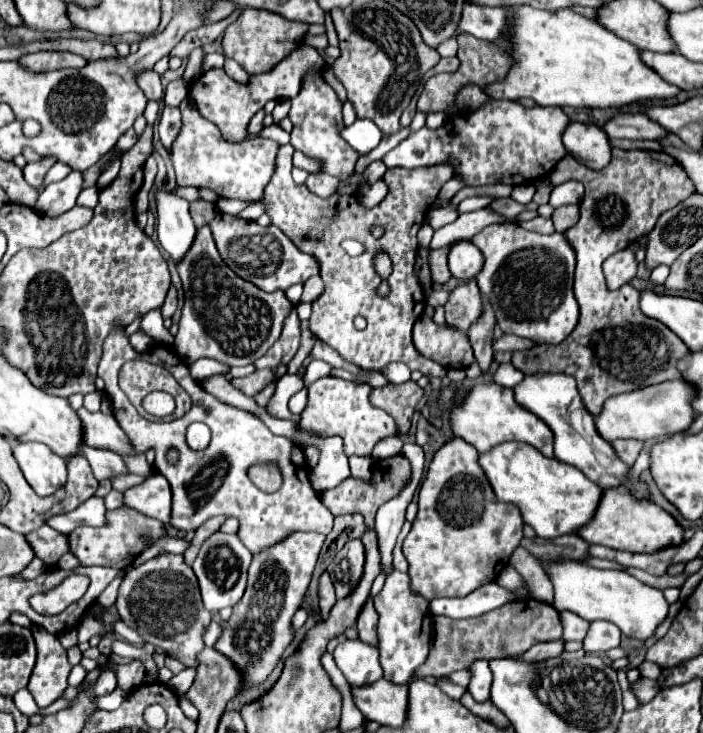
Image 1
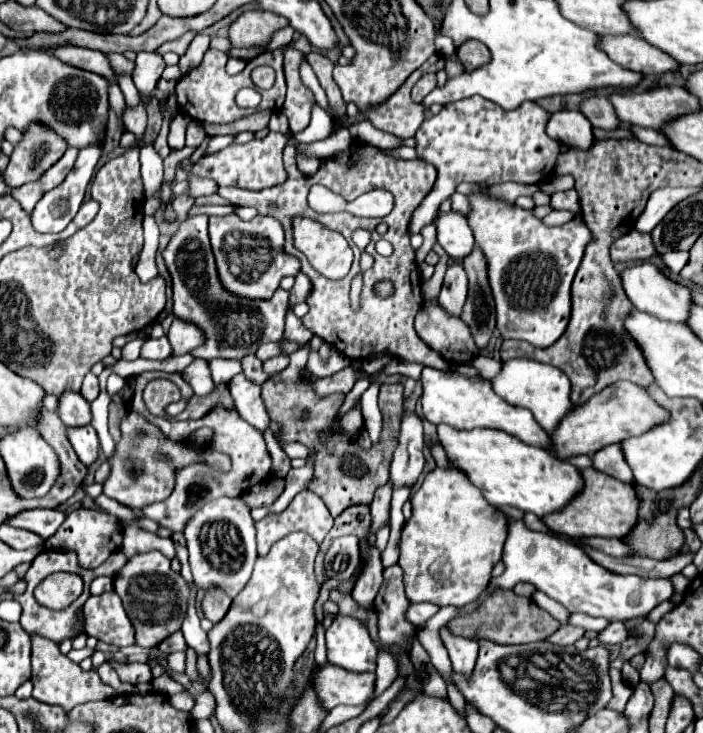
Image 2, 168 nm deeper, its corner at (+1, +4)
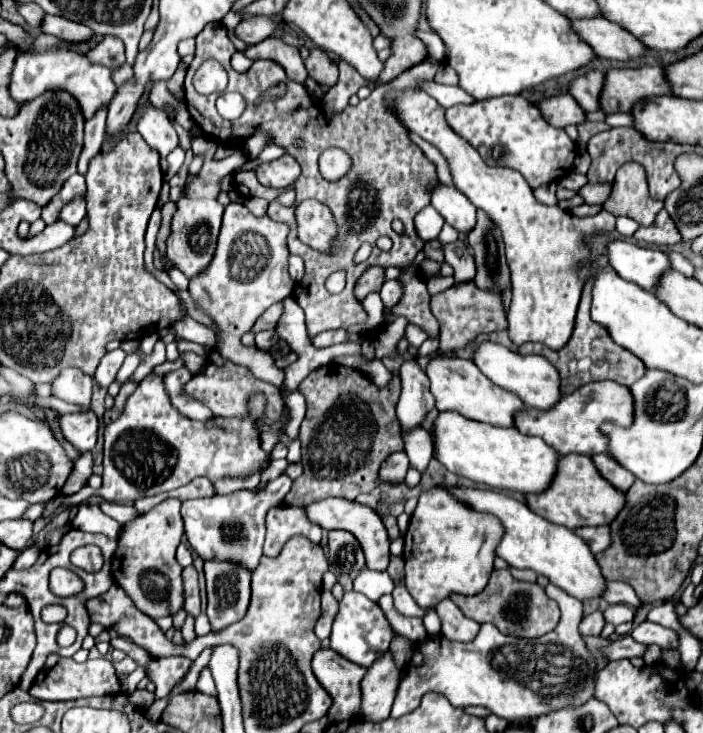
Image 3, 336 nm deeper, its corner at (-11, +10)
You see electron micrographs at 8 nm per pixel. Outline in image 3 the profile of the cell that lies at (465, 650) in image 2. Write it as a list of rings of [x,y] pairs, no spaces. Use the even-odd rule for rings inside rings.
[[[444,600],[436,606],[436,612],[442,620],[442,634],[448,640],[456,640],[456,642],[472,642],[478,636],[480,624],[474,620],[468,620],[458,606],[452,600]]]

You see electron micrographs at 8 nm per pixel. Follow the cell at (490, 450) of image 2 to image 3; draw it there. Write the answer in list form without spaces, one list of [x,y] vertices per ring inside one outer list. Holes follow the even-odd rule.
[[[440,412],[434,424],[434,450],[434,456],[450,472],[494,490],[510,490],[524,496],[546,492],[558,472],[560,462],[560,454],[542,438],[520,434],[516,428],[476,422],[456,412]]]

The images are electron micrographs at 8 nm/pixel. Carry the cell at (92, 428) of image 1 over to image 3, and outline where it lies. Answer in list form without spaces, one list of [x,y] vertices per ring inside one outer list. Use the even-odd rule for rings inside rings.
[[[64,370],[56,378],[56,382],[52,382],[54,396],[80,406],[84,412],[90,410],[92,386],[94,386],[92,378],[86,376],[82,370]]]

